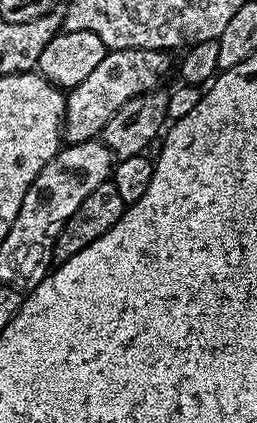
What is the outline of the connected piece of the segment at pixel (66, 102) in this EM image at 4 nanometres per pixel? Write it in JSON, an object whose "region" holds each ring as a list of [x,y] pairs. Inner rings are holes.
{"region":[[[131,48],[130,50],[105,51],[102,62],[90,73],[86,82],[78,82],[78,86],[67,89],[62,100],[62,136],[68,144],[81,144],[87,140],[97,139],[103,133],[106,122],[126,106],[130,98],[140,95],[141,92],[151,92],[161,87],[160,80],[168,76],[168,71],[173,71],[174,60],[171,60],[167,51],[159,48]]]}

